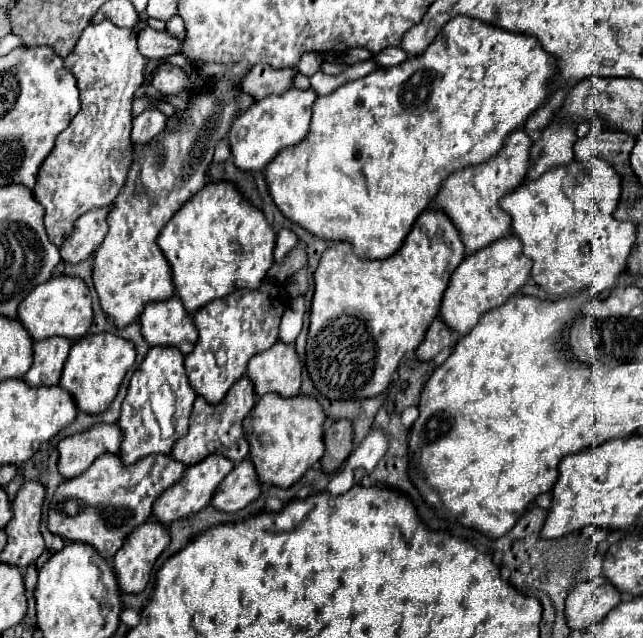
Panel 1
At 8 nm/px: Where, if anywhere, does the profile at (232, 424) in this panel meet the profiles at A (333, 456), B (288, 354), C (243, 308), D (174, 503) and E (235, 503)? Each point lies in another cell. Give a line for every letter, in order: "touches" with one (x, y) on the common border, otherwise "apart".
A: apart
B: touches (252, 384)
C: touches (225, 394)
D: touches (213, 454)
E: touches (241, 460)

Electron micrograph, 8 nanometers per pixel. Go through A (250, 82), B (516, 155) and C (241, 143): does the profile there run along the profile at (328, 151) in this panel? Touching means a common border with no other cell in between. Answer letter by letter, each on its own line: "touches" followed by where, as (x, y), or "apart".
A: apart
B: touches (473, 164)
C: touches (302, 139)

